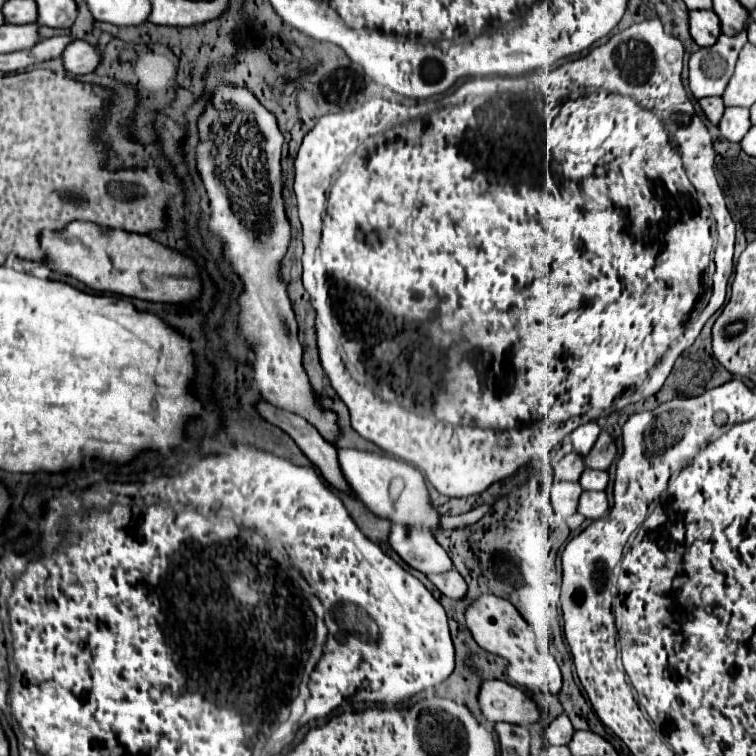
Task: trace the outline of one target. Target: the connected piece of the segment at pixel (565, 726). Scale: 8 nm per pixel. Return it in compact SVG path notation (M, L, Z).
M561 714L547 726L547 730L541 734L541 740L543 740L543 744L567 744L569 736L573 736L573 732L575 730L573 730L567 714Z

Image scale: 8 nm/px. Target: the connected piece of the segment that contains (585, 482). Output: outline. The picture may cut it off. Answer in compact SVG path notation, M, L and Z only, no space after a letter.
M585 470L579 478L583 490L605 490L607 482L609 482L609 474L601 470Z

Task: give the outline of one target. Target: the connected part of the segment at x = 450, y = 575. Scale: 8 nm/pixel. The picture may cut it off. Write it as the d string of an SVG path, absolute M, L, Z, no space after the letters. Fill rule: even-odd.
M451 568L443 574L427 574L427 578L449 598L463 598L467 592L467 584L455 568Z

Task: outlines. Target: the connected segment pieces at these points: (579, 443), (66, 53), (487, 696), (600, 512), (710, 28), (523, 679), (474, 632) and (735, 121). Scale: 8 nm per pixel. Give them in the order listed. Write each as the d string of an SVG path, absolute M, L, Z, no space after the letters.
M589 422L589 424L583 424L579 428L575 428L571 432L571 444L573 444L573 452L575 454L581 454L585 456L585 452L591 450L591 446L595 444L597 436L599 436L601 428L595 424L595 422Z
M73 40L63 50L61 62L63 62L63 68L67 72L71 72L73 76L91 74L99 64L99 52L91 44L87 44L83 40Z
M485 680L479 690L479 708L491 722L531 726L539 720L537 704L513 684Z
M583 492L579 498L577 512L583 514L587 520L599 520L607 514L609 502L605 492Z
M691 10L689 12L689 34L699 46L715 44L721 34L721 24L711 10Z
M533 656L527 660L511 662L507 666L507 676L515 684L525 688L541 688L549 694L557 694L561 690L561 672L553 656L541 660L541 656Z
M481 594L477 596L465 610L465 624L475 642L493 654L499 654L507 660L511 658L525 658L531 656L537 650L535 634L529 630L527 622L519 616L519 612L503 598L497 598L493 594Z
M739 106L725 108L721 122L719 122L719 130L723 138L727 138L729 142L739 142L749 128L751 128L751 122L749 122L747 108L739 108Z

